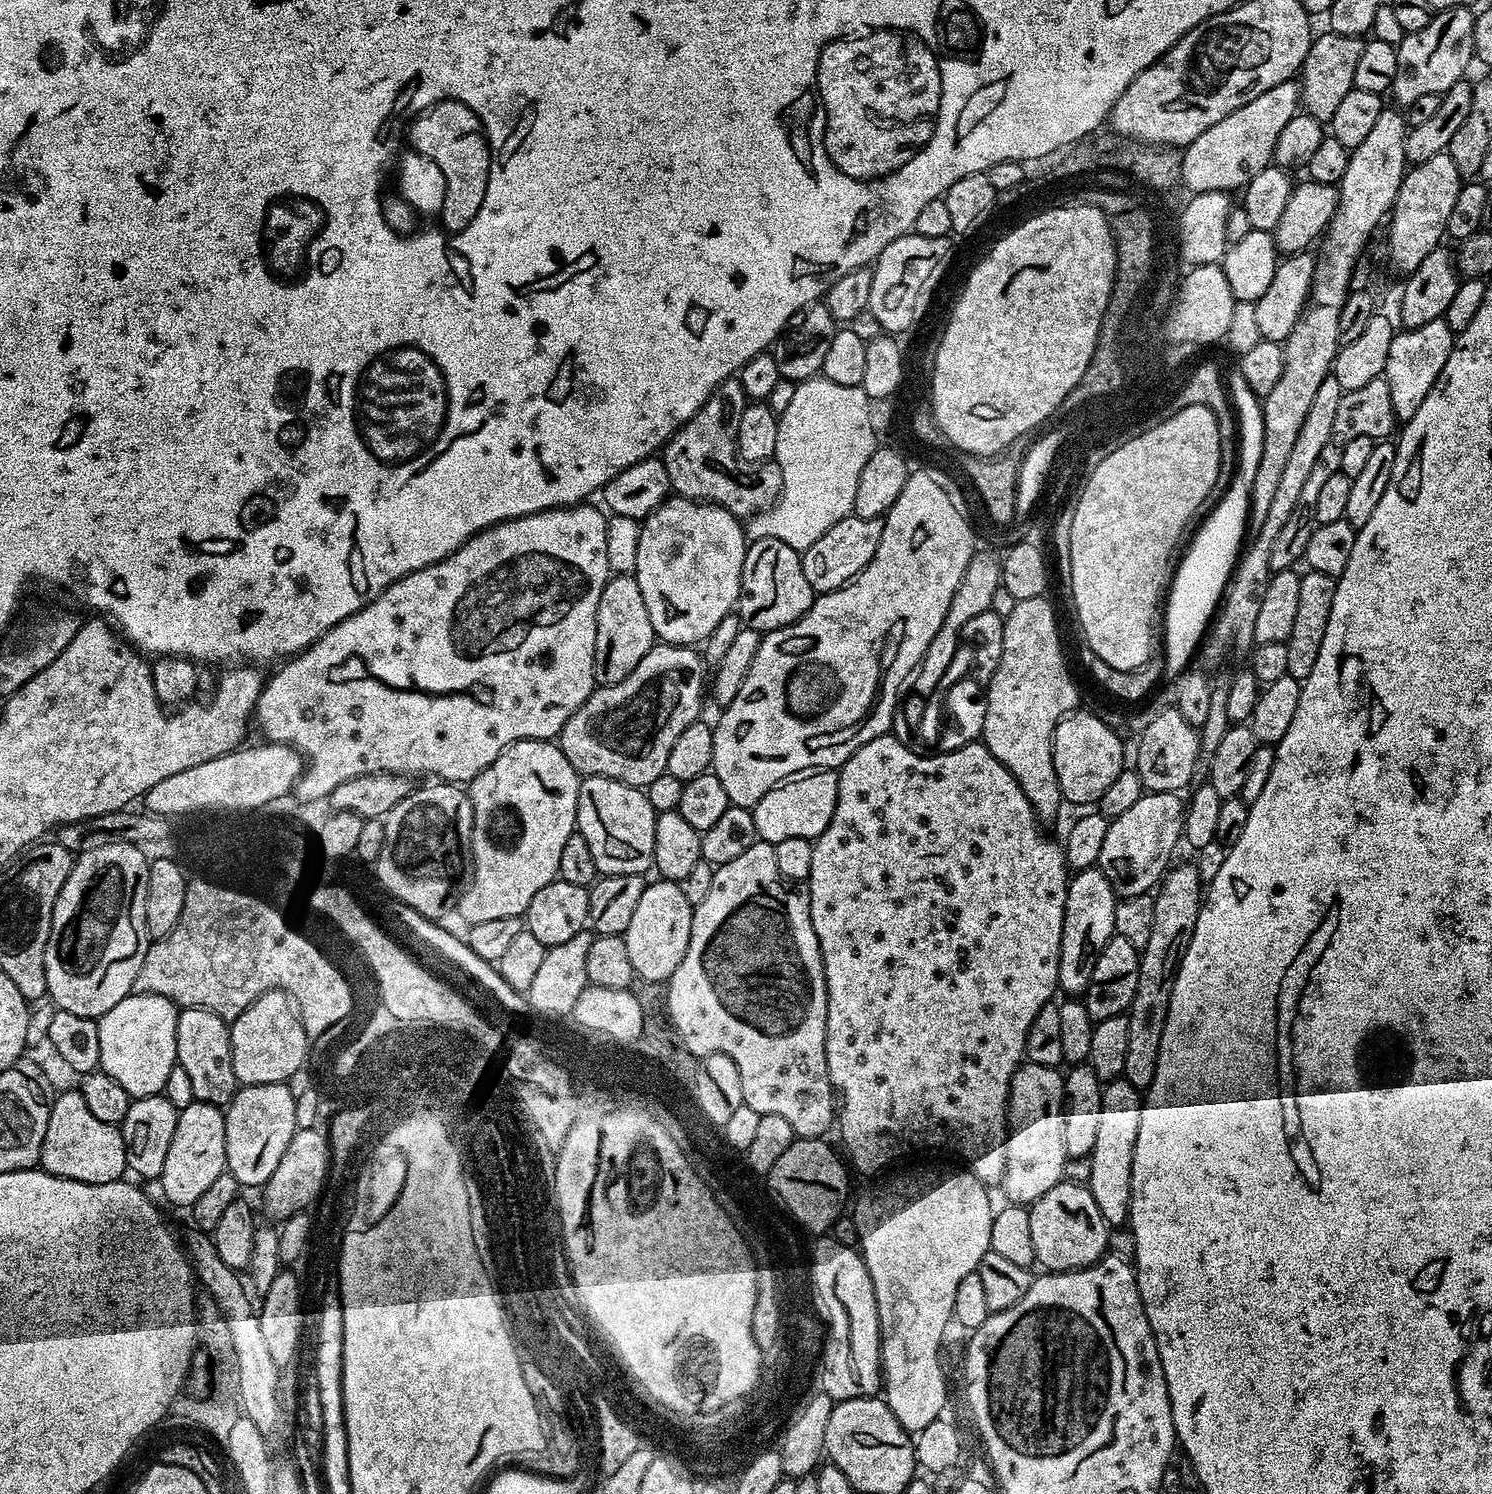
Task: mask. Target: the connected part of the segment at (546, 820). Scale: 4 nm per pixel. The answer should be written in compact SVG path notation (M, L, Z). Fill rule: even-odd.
M516 740L511 746L505 748L501 752L499 758L495 760L490 766L486 766L486 770L482 770L472 781L470 781L470 787L467 789L468 797L472 803L472 843L470 845L470 872L472 868L472 881L468 884L468 889L461 891L458 896L458 904L460 900L460 916L465 920L465 925L471 926L474 924L480 924L484 922L491 922L495 919L523 917L524 913L527 912L530 906L530 898L534 898L534 894L538 894L538 890L542 890L542 886L546 886L551 880L557 879L558 876L558 857L562 855L562 846L566 843L566 838L570 838L572 832L577 831L576 826L576 807L578 806L578 790L580 789L581 782L580 773L574 770L574 766L570 766L570 762L566 758L566 754L562 754L559 743L549 742L546 740Z

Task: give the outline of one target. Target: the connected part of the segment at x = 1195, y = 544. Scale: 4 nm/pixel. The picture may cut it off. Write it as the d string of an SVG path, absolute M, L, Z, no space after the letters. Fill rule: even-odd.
M1237 379L1236 385L1229 387L1228 398L1232 402L1232 411L1236 417L1236 434L1238 437L1238 451L1236 452L1236 471L1232 473L1232 482L1223 489L1224 497L1212 508L1212 513L1200 524L1200 529L1192 536L1188 549L1179 557L1174 568L1174 575L1170 581L1170 587L1166 593L1166 607L1162 612L1162 628L1164 624L1164 671L1169 677L1175 678L1189 667L1192 655L1196 647L1201 647L1206 633L1210 628L1210 621L1217 611L1218 605L1232 579L1236 561L1240 558L1242 545L1245 543L1244 527L1247 529L1250 524L1250 501L1252 498L1252 483L1254 474L1258 470L1258 462L1262 462L1262 438L1264 437L1264 410L1261 397L1256 396L1248 389L1248 383Z

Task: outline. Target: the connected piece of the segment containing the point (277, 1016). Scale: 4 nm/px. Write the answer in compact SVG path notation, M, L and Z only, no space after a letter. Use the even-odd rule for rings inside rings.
M283 990L263 992L236 1020L231 1021L230 1050L237 1081L241 1085L283 1084L294 1070L305 1067L310 1037L306 1034L297 1009Z

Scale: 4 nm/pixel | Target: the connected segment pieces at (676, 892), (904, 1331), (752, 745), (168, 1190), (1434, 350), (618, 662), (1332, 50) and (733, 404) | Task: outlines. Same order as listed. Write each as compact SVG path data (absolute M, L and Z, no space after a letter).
M656 878L642 890L642 898L630 917L630 926L624 931L623 938L626 942L626 951L630 954L633 973L644 980L667 981L674 974L678 962L686 954L686 946L690 942L690 926L692 925L693 904L686 902L683 887L677 881Z
M971 1170L964 1172L912 1172L909 1176L900 1176L897 1180L888 1180L877 1188L856 1200L856 1234L858 1248L866 1262L866 1270L870 1274L870 1282L874 1282L874 1298L878 1302L878 1322L880 1323L880 1370L882 1373L882 1396L888 1401L890 1410L898 1418L898 1422L910 1434L920 1433L924 1427L941 1419L944 1403L948 1400L948 1384L944 1381L944 1368L940 1365L940 1343L944 1340L944 1331L948 1328L948 1320L953 1319L954 1293L958 1290L958 1282L966 1278L966 1274L977 1271L982 1258L990 1251L990 1226L994 1215L992 1200L988 1197L989 1189Z
M920 468L917 472L916 469L909 471L906 486L902 486L902 494L898 494L894 506L883 517L882 542L878 542L878 550L872 561L844 587L817 595L813 599L810 610L806 610L802 618L798 618L790 626L761 635L760 645L754 654L754 662L738 694L723 709L724 713L721 714L720 721L715 721L712 730L714 754L711 771L715 772L718 782L722 782L722 790L726 790L729 805L752 809L775 784L783 784L785 780L805 770L839 769L851 758L857 748L874 738L885 735L891 729L888 727L891 726L892 720L894 724L894 713L898 708L895 692L903 684L905 687L909 677L919 669L930 642L934 642L934 634L938 634L946 618L946 610L950 610L950 598L954 598L954 590L958 590L958 582L962 582L962 574L966 574L966 566L970 566L972 553L978 548L976 536L972 533L972 524L964 517L964 500L959 496L959 492L959 486L940 468Z
M194 1102L190 1106L179 1109L176 1118L176 1129L174 1130L174 1142L170 1142L170 1151L166 1153L166 1166L162 1166L162 1174L160 1175L158 1181L158 1187L164 1191L164 1196L172 1204L177 1204L178 1207L184 1208L184 1210L191 1209L194 1202L198 1202L198 1198L202 1198L202 1194L206 1194L206 1190L210 1190L210 1185L218 1179L218 1177L223 1174L226 1170L226 1126L224 1125L224 1112L221 1111L217 1105L214 1104L201 1104L199 1102Z
M1442 318L1426 322L1426 326L1397 331L1393 335L1382 379L1389 386L1390 402L1397 421L1407 422L1416 413L1418 406L1422 406L1422 398L1426 398L1438 374L1442 374L1442 366L1446 366L1446 358L1453 343L1454 334Z
M632 574L609 575L606 586L602 590L602 598L598 598L596 611L596 633L594 634L594 670L597 685L603 686L622 682L642 658L657 643L658 637L650 622L650 614L646 614L646 602L642 602L642 590L638 590L638 582Z
M1331 30L1317 35L1312 41L1308 56L1298 73L1300 103L1303 111L1321 122L1331 121L1334 110L1342 98L1354 87L1354 69L1362 58L1365 41L1359 36L1343 36Z
M739 379L724 380L710 394L710 398L686 423L678 429L662 449L666 474L677 496L697 502L711 502L730 510L738 518L751 518L757 512L771 508L780 498L782 470L775 462L764 462L743 472L736 451L738 418L746 395Z

